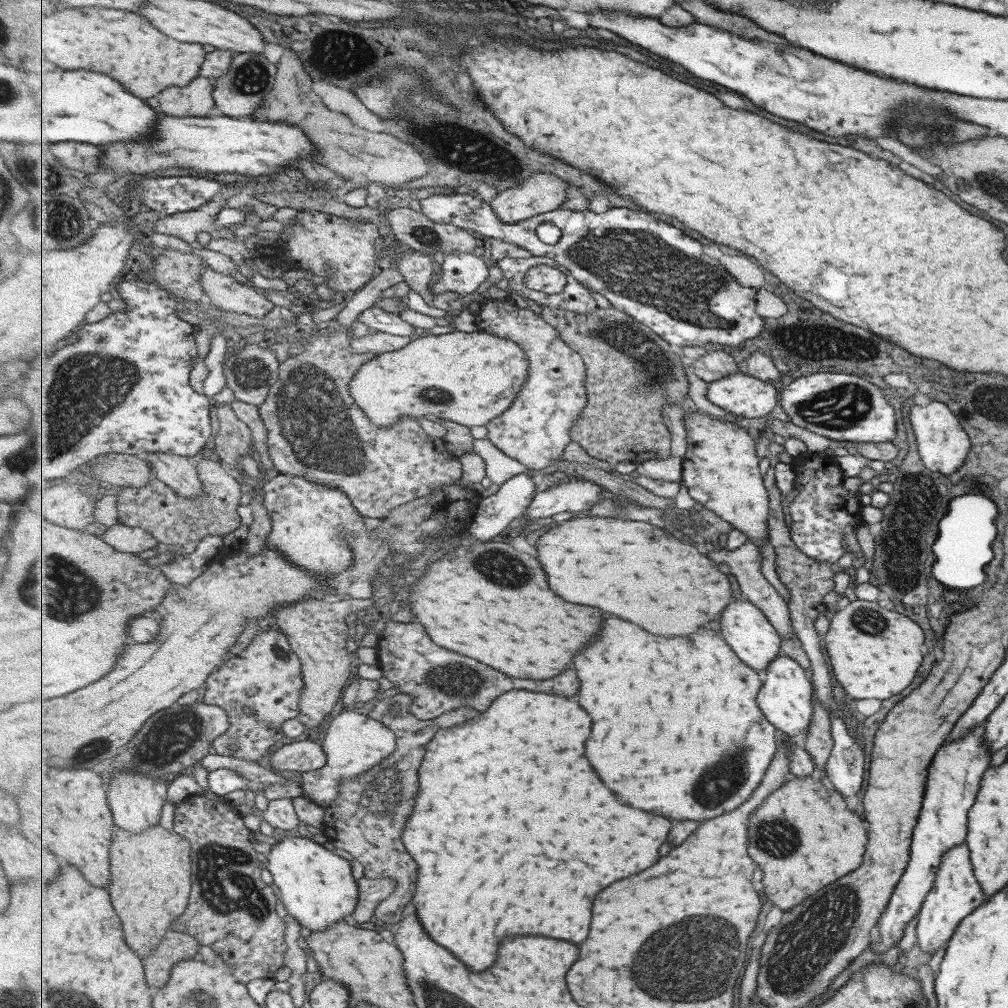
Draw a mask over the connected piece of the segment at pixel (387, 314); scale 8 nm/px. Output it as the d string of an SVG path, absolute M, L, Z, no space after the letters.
M371 307L365 310L358 317L360 322L374 330L374 332L385 332L395 334L397 336L413 336L417 332L417 328L409 322L405 322L399 315L391 313L391 311L382 310L379 307Z

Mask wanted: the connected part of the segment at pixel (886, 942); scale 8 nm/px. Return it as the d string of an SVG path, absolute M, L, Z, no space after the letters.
M979 724L975 728L969 728L969 732L963 738L957 738L953 742L944 741L927 768L920 809L911 834L907 867L899 878L887 907L877 919L873 939L870 941L871 950L877 956L898 944L903 936L905 924L919 913L925 896L933 887L941 856L955 844L965 842L967 812L975 802L979 782L988 768L990 759L987 746L983 746L983 731L983 724Z

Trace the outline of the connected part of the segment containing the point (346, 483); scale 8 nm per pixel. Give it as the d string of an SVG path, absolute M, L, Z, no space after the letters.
M329 328L315 330L311 336L296 342L303 346L303 352L289 357L280 365L280 379L260 407L260 416L269 430L267 443L276 473L303 476L311 482L343 490L362 516L377 520L388 516L392 509L433 494L439 486L452 485L463 476L462 461L449 451L445 440L427 434L417 420L401 417L395 427L377 427L355 404L349 394L349 382L363 364L379 354L355 354L351 350L352 333L331 332Z

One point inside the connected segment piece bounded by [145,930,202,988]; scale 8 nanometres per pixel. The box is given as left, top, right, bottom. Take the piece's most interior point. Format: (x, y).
(179, 946)

